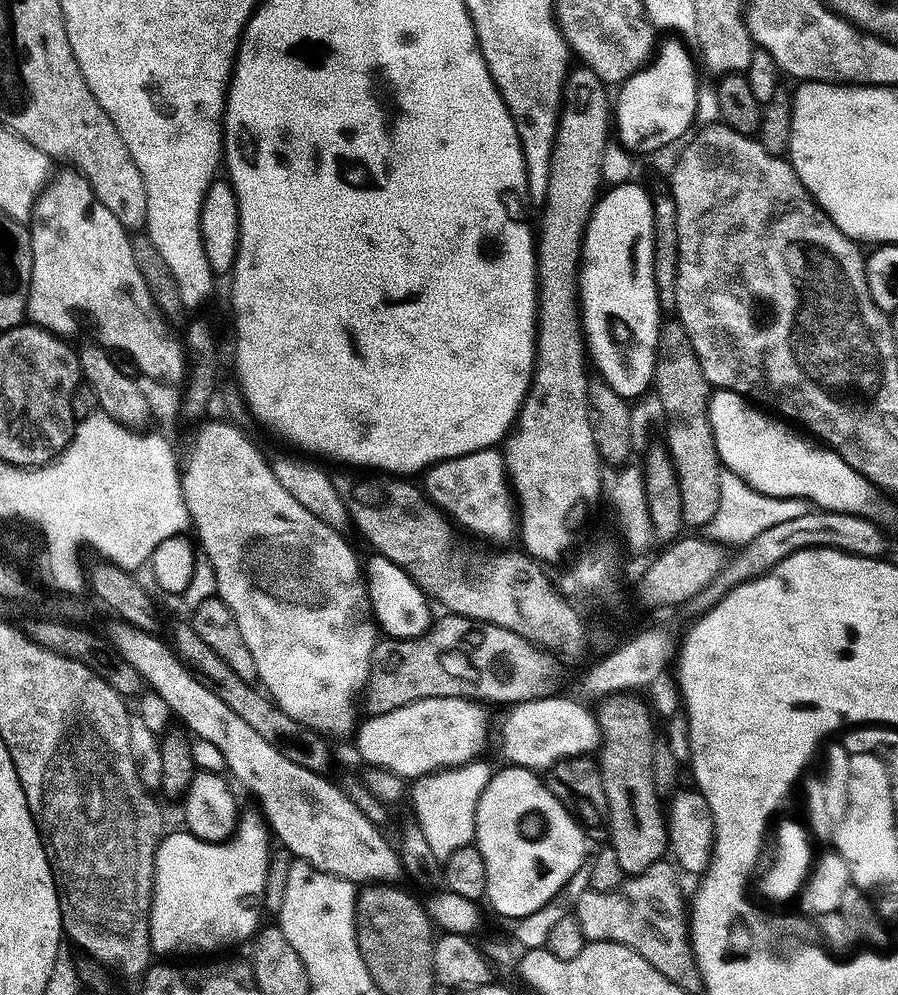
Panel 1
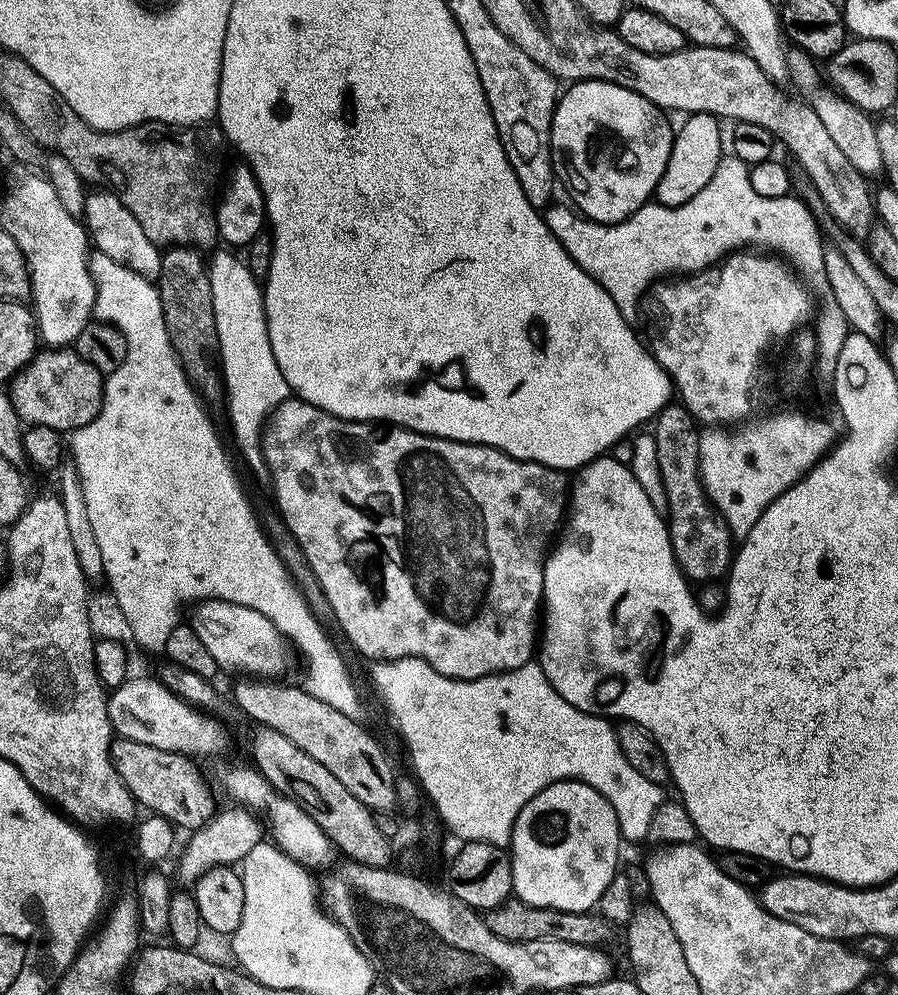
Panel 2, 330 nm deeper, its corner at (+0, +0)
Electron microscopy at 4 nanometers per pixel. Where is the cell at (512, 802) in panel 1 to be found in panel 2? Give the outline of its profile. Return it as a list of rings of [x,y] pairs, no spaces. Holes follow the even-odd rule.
[[[563,780],[542,790],[524,807],[512,831],[515,899],[559,912],[591,913],[618,874],[620,844],[618,814],[594,786]]]

